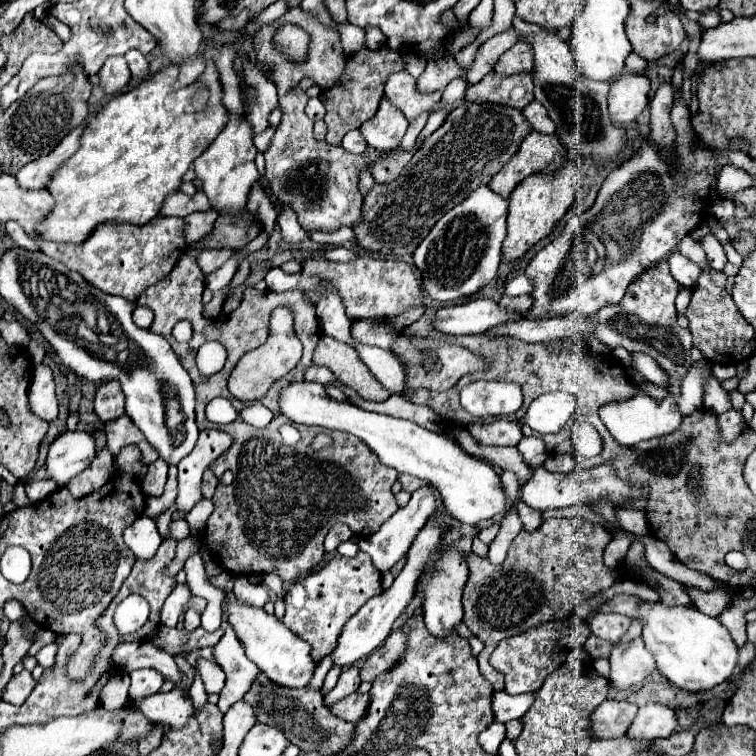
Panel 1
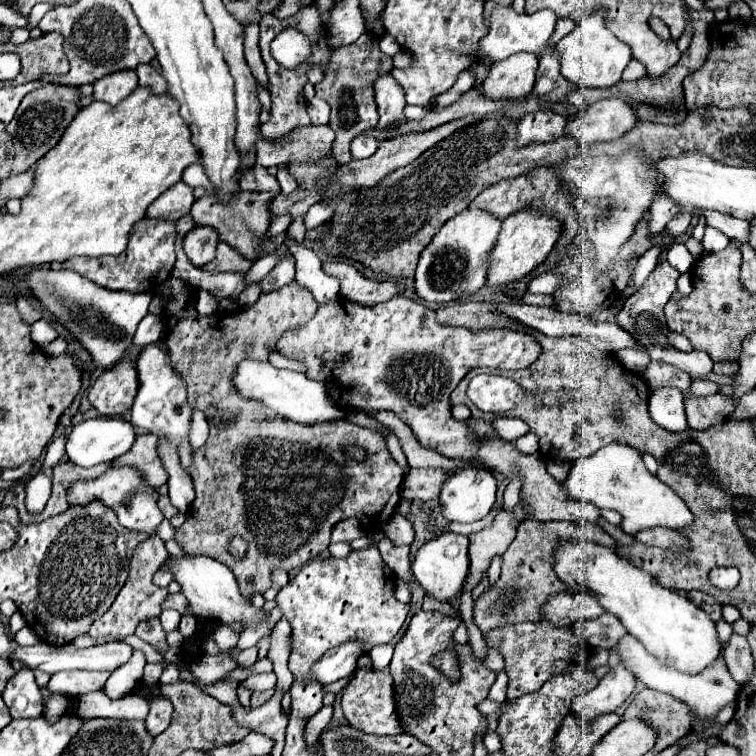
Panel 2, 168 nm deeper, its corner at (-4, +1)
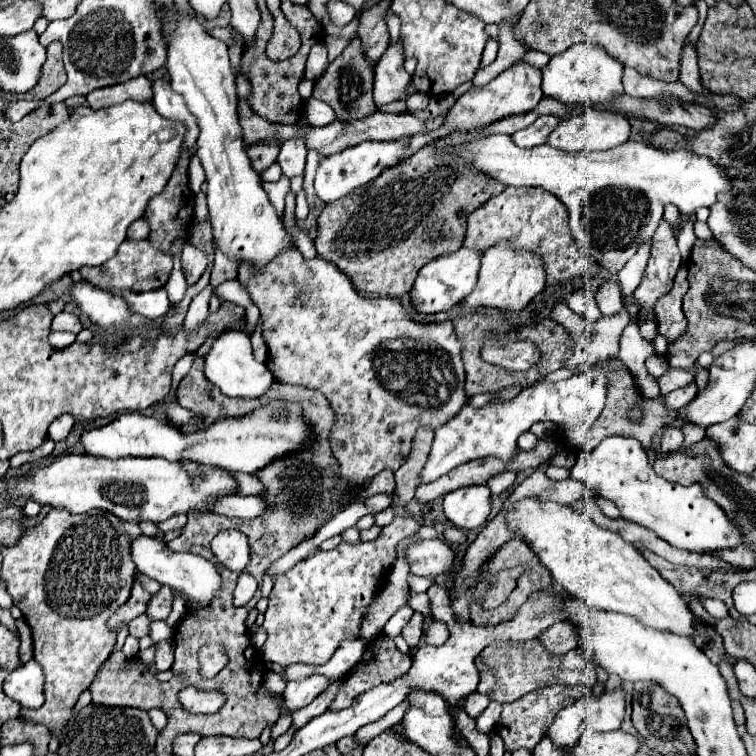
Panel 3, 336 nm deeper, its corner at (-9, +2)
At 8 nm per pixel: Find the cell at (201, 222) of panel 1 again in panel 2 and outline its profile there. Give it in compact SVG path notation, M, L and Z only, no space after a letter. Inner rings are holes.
M197 225L183 237L185 253L197 267L203 267L215 257L217 243L219 243L217 229L209 225Z

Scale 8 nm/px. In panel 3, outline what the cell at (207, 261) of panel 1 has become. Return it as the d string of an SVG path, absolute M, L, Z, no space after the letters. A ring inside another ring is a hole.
M216 250L216 260L214 260L214 270L212 270L210 284L218 286L226 280L234 280L236 276L238 276L238 264L234 260L228 260L220 250Z

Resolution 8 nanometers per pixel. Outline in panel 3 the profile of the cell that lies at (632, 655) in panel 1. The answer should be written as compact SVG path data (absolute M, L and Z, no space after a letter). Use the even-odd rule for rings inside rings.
M618 688L612 694L602 694L602 696L590 696L590 698L580 698L578 702L570 704L566 710L558 712L558 716L554 718L554 724L546 730L546 736L552 740L552 744L556 748L572 748L578 738L582 736L582 732L590 730L590 732L610 732L610 730L618 730L624 718L624 692L622 688Z

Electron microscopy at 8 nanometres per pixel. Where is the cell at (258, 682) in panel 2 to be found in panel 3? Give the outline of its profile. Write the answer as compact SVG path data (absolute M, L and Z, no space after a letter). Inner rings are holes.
M266 672L266 686L272 690L272 692L278 692L278 694L282 694L284 692L284 686L286 686L286 682L280 678L280 676L276 676L274 672Z

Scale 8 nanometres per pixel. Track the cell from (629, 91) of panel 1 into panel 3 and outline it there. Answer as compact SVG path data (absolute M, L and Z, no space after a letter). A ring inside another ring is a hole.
M586 110L578 116L562 120L550 132L548 146L580 152L580 150L610 150L630 136L630 122L624 116L604 110Z

